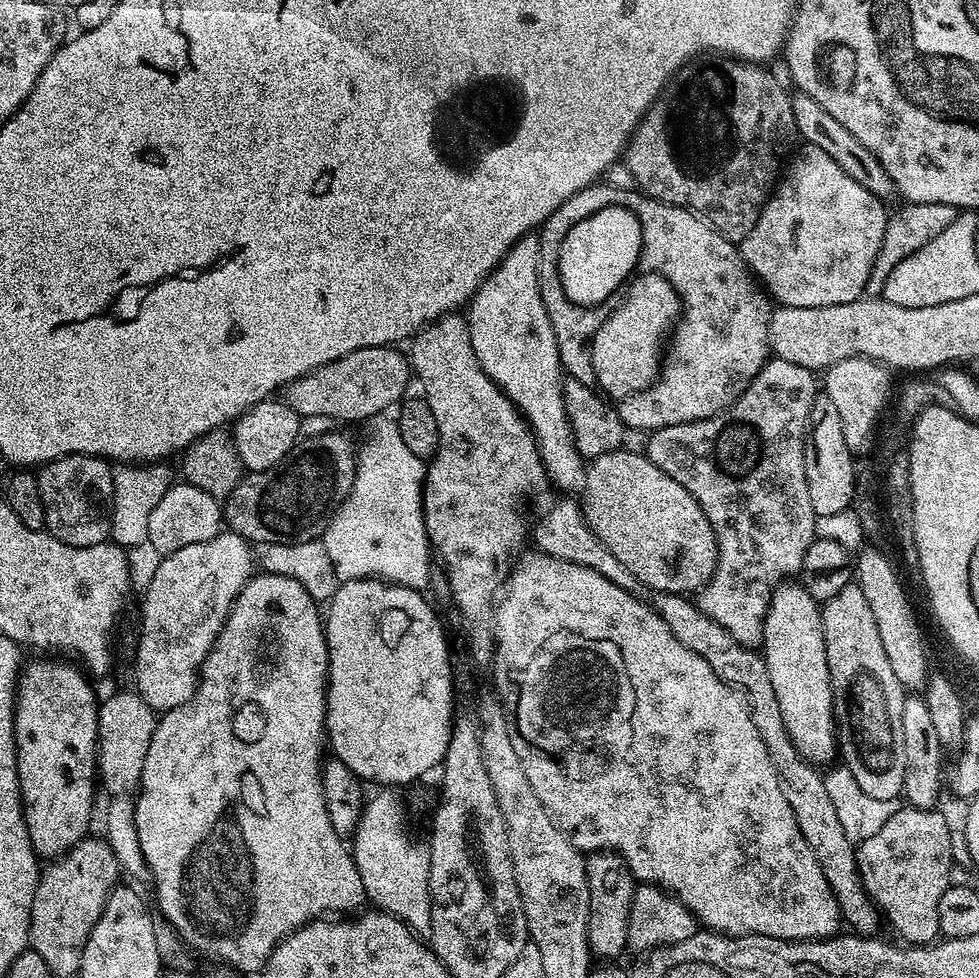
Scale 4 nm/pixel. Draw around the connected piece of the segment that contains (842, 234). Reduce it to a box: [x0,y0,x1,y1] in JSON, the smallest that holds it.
[739,144,890,308]

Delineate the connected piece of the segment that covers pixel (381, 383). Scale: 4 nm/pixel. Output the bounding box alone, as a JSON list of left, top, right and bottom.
[282,345,412,422]

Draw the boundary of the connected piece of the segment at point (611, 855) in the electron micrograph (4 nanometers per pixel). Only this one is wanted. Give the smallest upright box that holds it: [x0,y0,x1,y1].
[584,852,637,962]

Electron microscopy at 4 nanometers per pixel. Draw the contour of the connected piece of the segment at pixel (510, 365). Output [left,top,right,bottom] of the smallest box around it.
[466,234,586,494]

